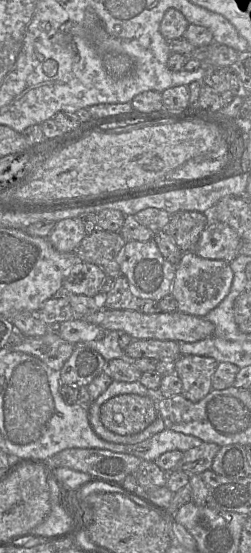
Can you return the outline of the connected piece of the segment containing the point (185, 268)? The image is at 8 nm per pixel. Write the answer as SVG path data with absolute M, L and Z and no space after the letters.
M194 251L183 252L176 267L170 294L177 302L177 310L185 314L205 317L229 293L233 272L229 263L199 257Z

